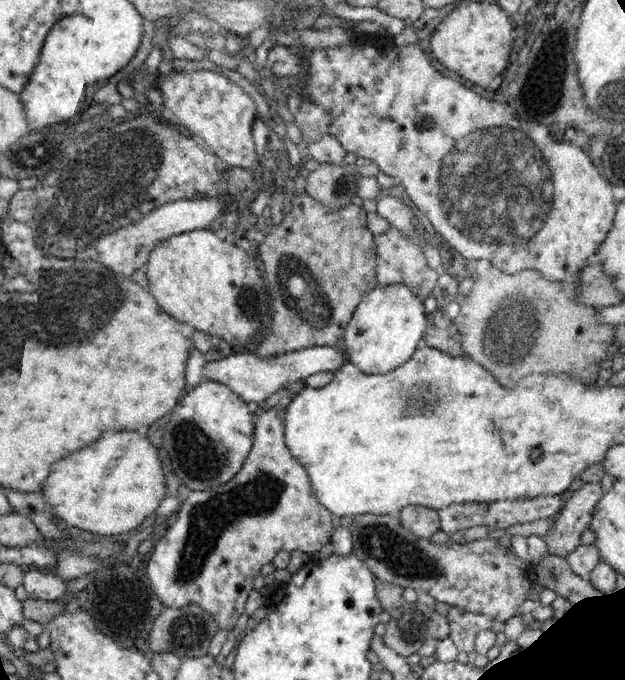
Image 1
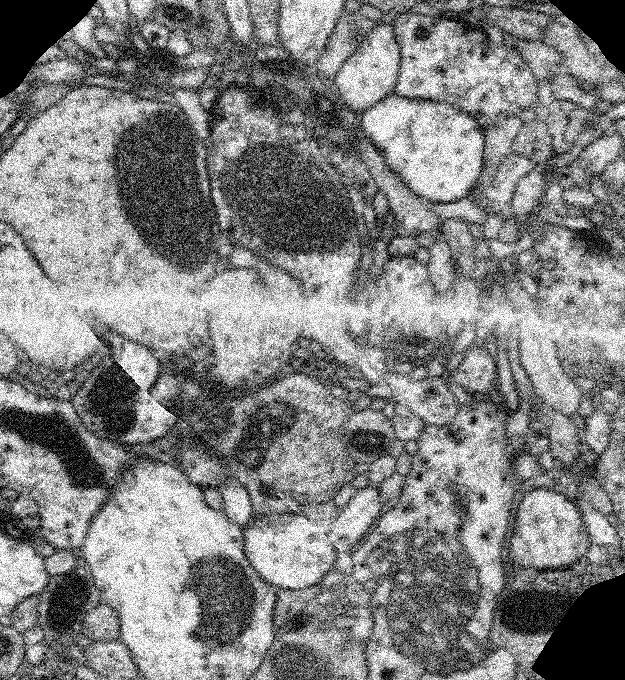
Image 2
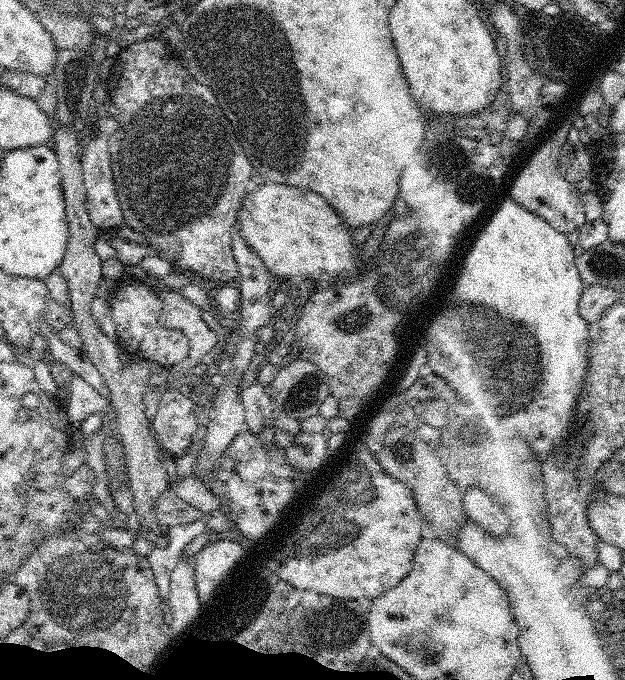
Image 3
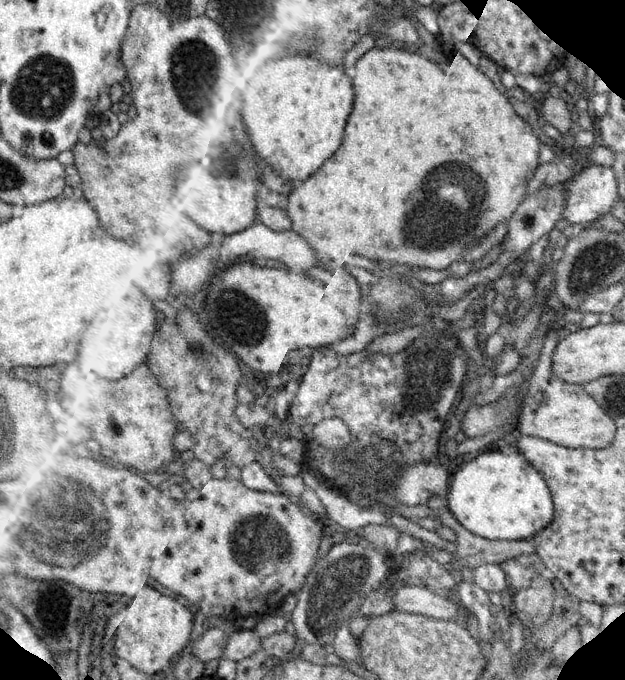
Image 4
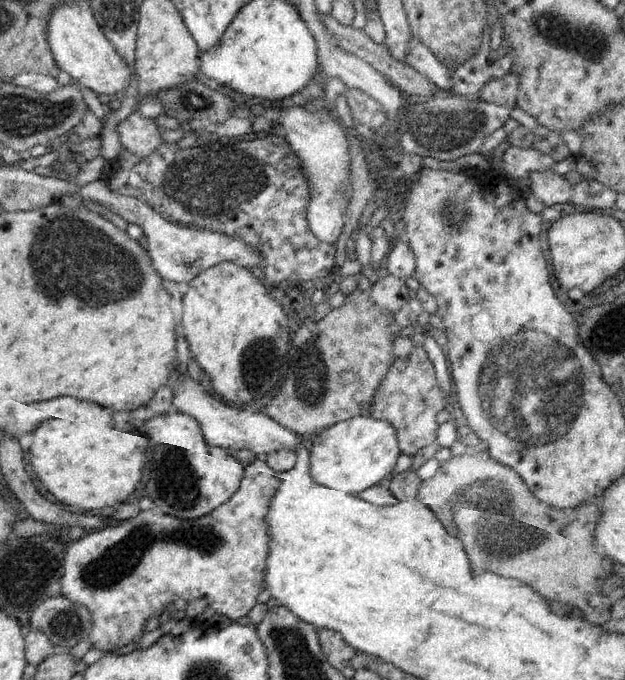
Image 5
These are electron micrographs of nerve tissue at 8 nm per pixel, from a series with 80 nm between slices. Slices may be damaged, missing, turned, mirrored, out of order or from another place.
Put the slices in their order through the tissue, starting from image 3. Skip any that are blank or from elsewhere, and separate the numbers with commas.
3, 2, 1, 5, 4

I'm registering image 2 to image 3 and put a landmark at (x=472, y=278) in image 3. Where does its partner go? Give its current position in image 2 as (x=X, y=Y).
(x=172, y=532)

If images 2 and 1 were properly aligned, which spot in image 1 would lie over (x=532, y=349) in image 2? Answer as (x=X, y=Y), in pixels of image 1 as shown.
(x=296, y=12)

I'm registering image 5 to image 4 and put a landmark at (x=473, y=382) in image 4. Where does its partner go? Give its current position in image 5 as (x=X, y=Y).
(x=195, y=142)

